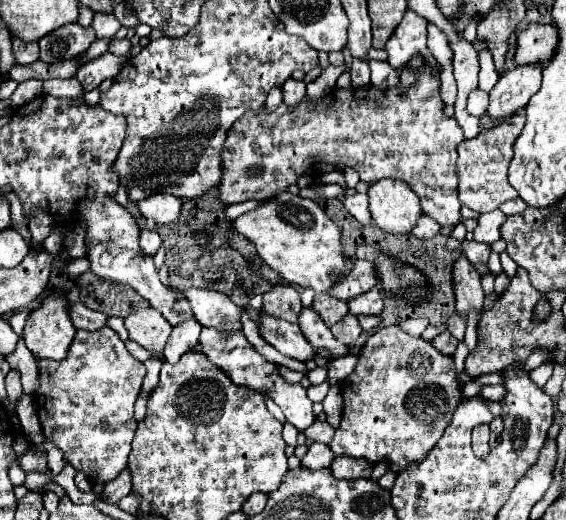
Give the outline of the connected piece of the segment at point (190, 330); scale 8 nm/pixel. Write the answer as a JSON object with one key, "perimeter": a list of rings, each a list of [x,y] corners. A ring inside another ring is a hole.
{"perimeter":[[[195,318],[175,326],[169,340],[167,340],[167,344],[165,344],[165,360],[169,364],[175,364],[181,358],[181,354],[193,350],[193,346],[199,340],[201,330],[203,330],[203,326]]]}

